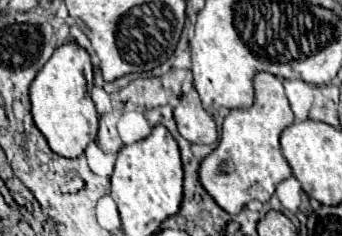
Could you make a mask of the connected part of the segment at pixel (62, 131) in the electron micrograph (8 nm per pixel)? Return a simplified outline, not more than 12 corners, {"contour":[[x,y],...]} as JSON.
{"contour":[[54,51],[30,85],[50,149],[80,157],[98,133],[90,55]]}

